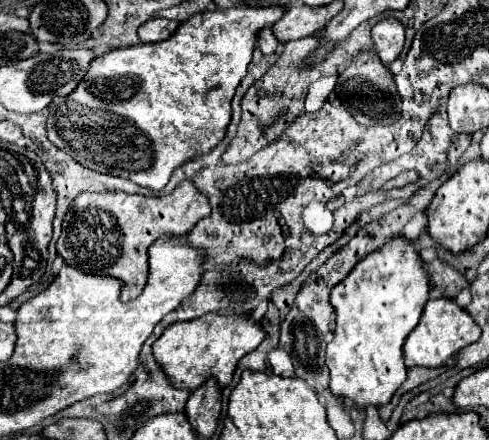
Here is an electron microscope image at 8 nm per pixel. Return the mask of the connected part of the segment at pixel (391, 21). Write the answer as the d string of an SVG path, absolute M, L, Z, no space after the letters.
M383 18L381 22L377 22L373 26L371 36L373 36L375 50L381 58L381 62L385 66L389 66L399 56L399 52L403 50L405 26L397 18Z

